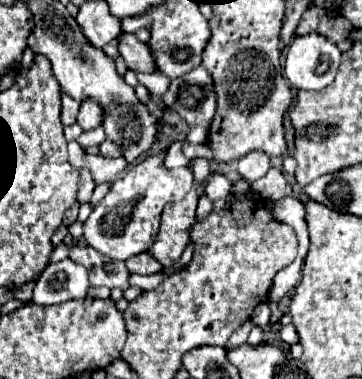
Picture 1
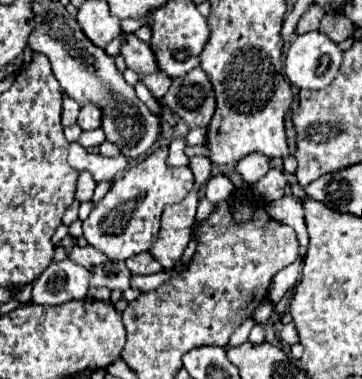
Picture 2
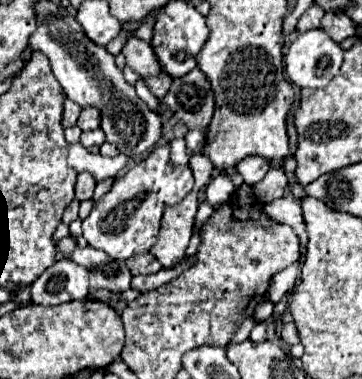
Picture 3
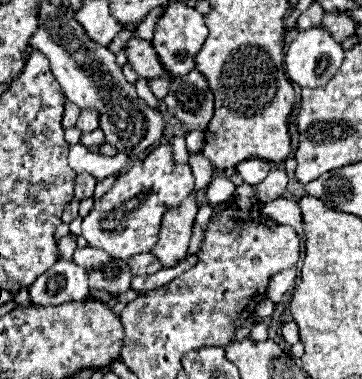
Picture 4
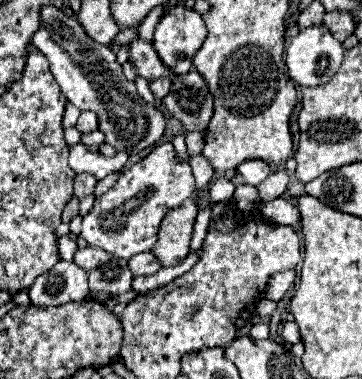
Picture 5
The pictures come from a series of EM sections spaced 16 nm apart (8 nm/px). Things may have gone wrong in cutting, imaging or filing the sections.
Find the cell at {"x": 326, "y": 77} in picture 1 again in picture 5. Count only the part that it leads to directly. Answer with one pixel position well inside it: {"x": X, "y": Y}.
{"x": 315, "y": 57}

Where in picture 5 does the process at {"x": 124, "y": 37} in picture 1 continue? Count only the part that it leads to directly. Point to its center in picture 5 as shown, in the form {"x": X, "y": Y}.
{"x": 147, "y": 65}

